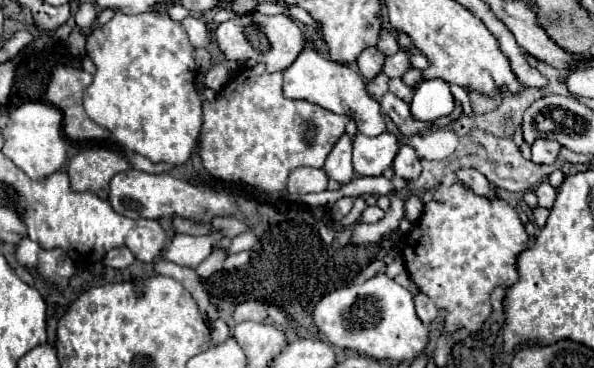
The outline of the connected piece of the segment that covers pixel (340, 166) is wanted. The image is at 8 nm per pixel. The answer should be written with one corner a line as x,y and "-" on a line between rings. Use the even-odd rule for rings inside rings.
343,134
337,144
333,146
331,154
327,156
327,162
323,170
329,178
335,178
339,184
347,184
353,178
353,166
351,166
351,152
353,152
353,136

